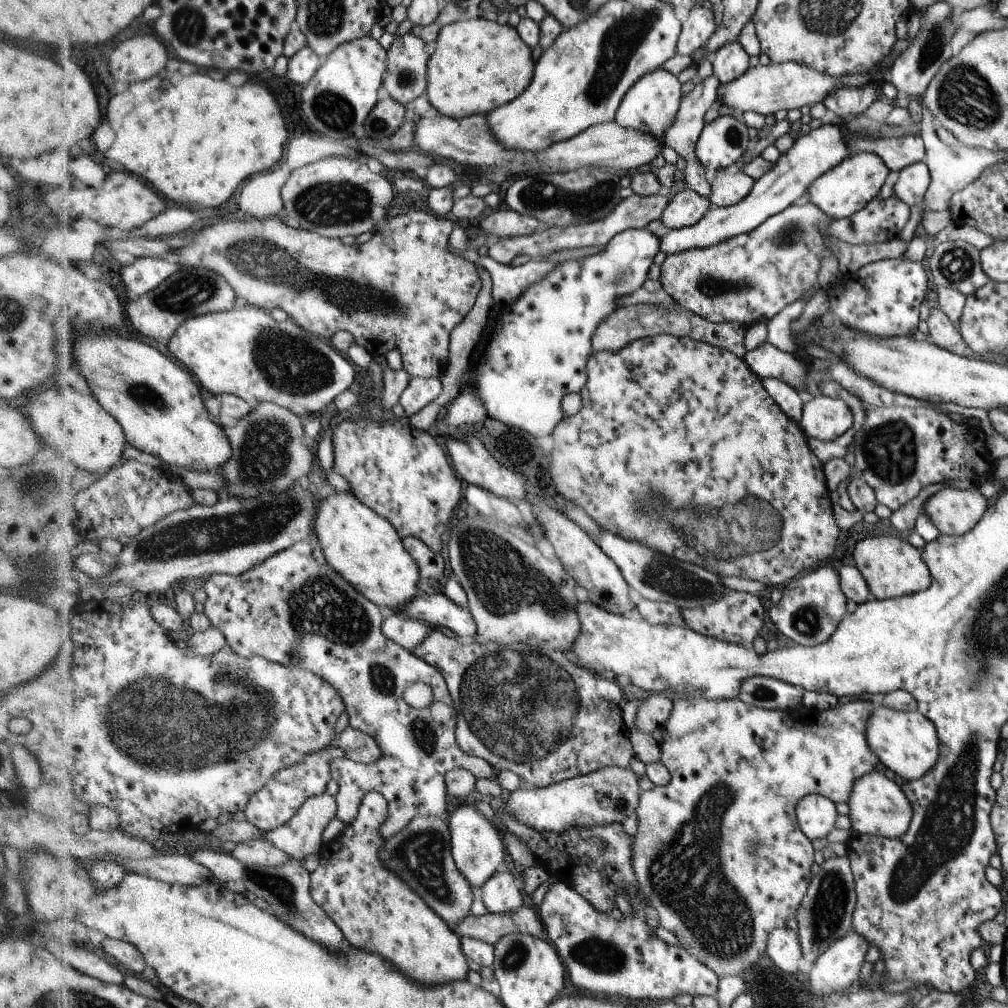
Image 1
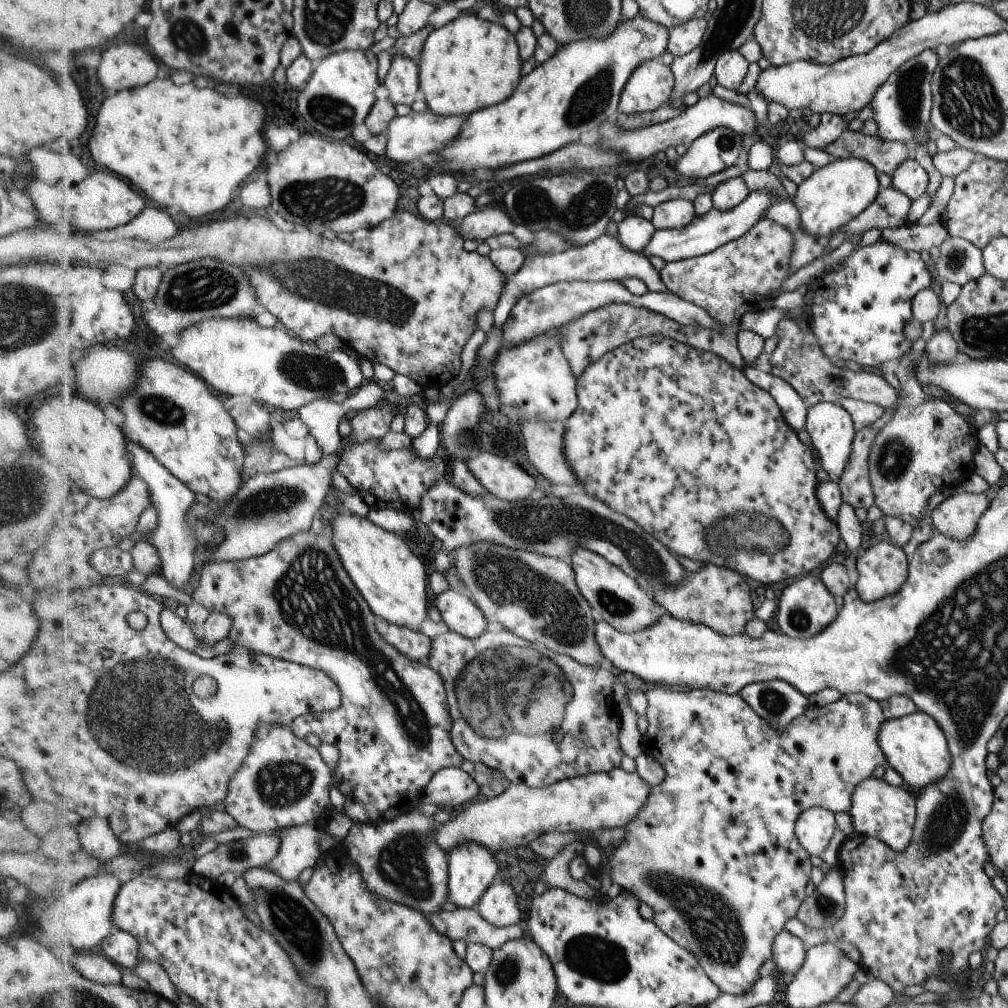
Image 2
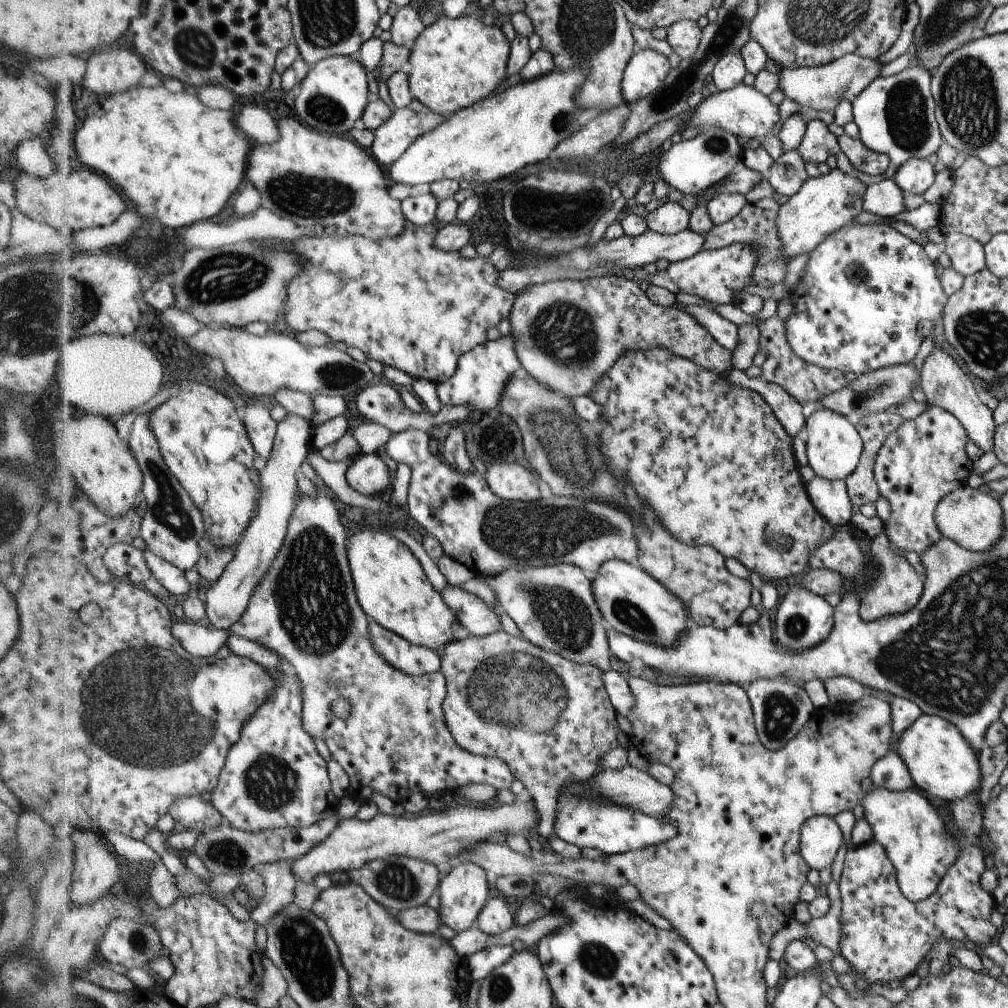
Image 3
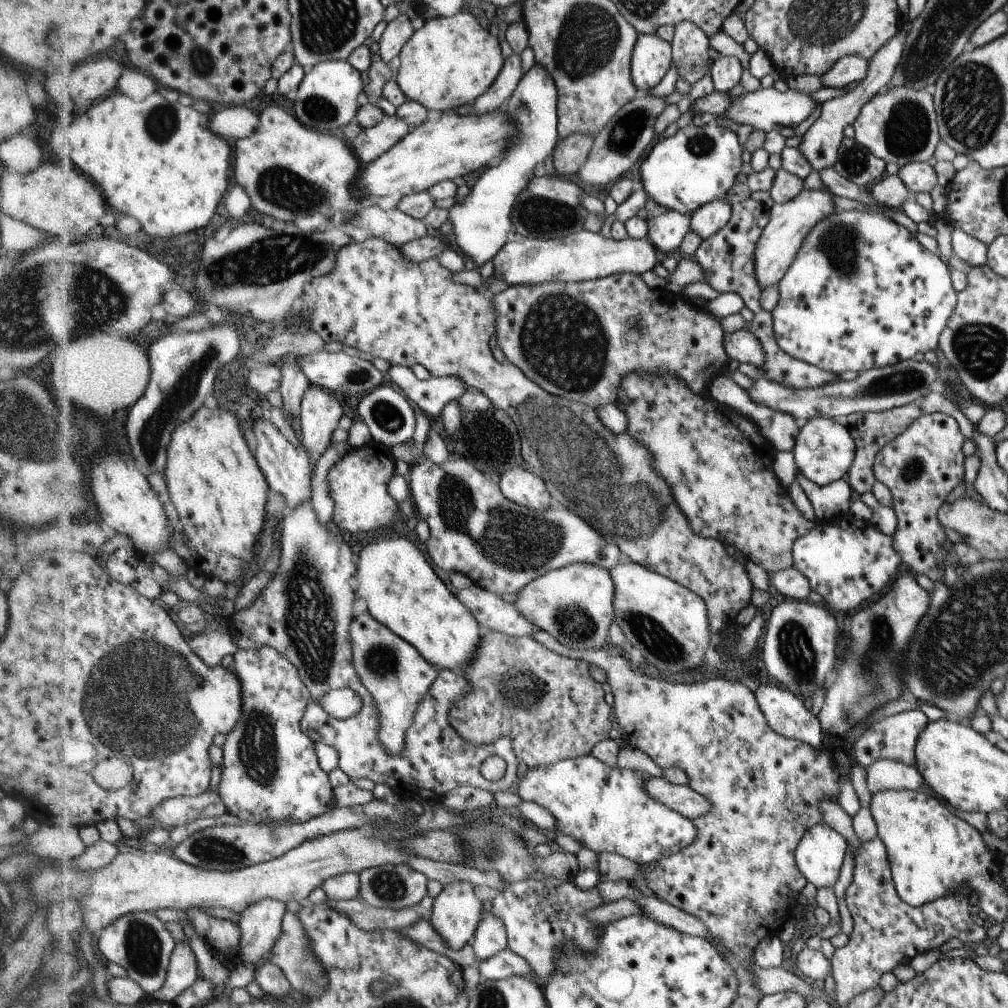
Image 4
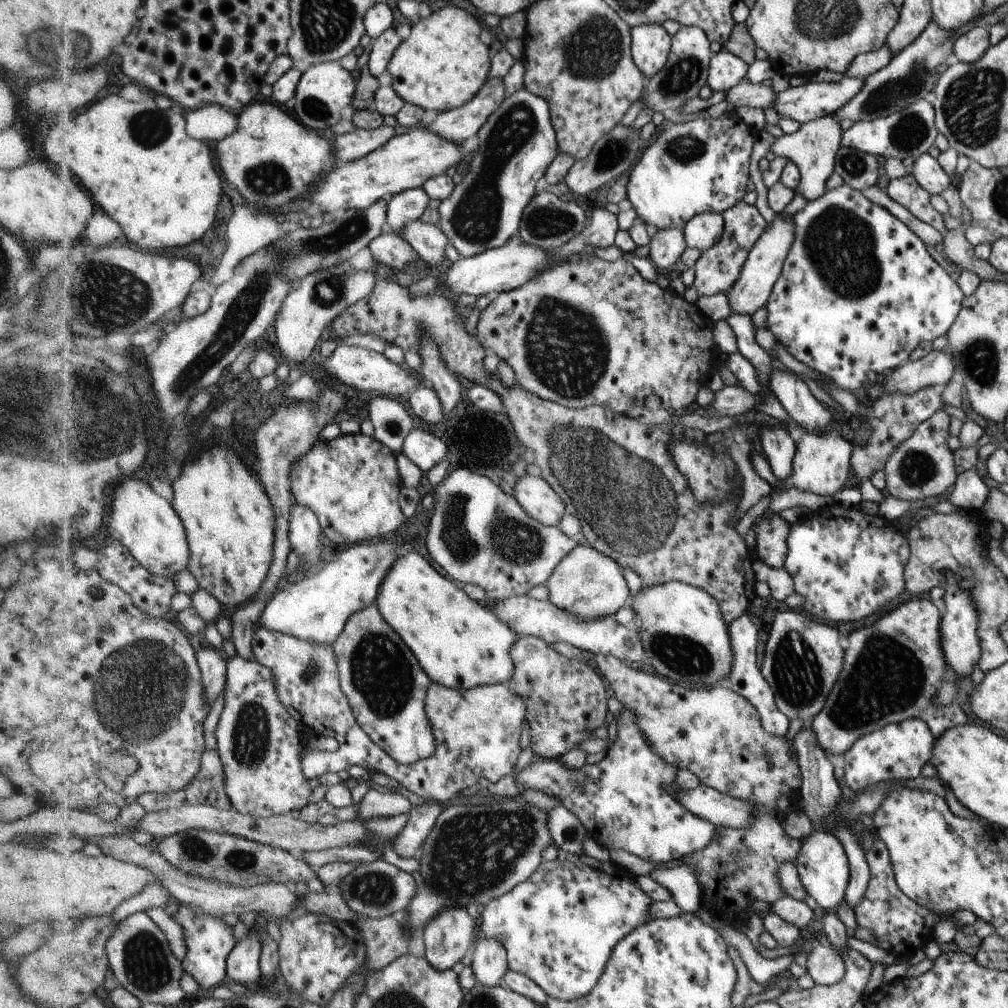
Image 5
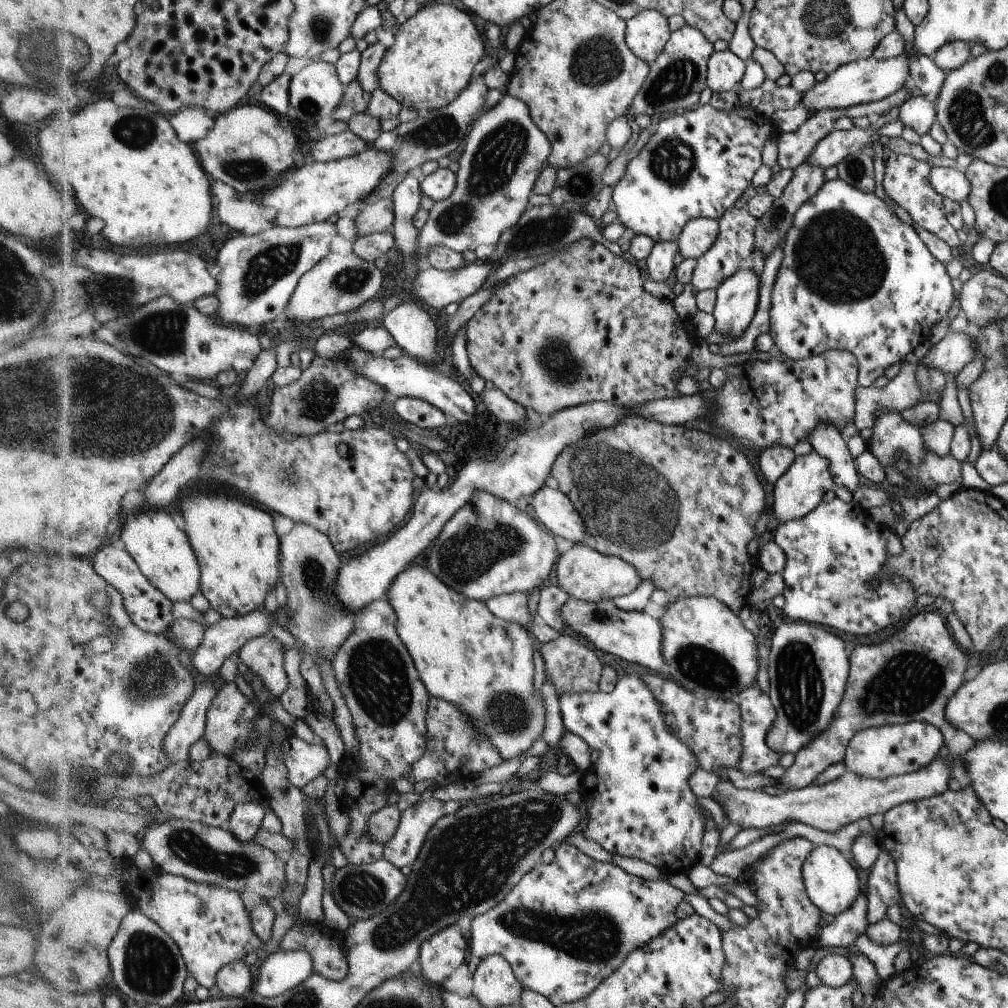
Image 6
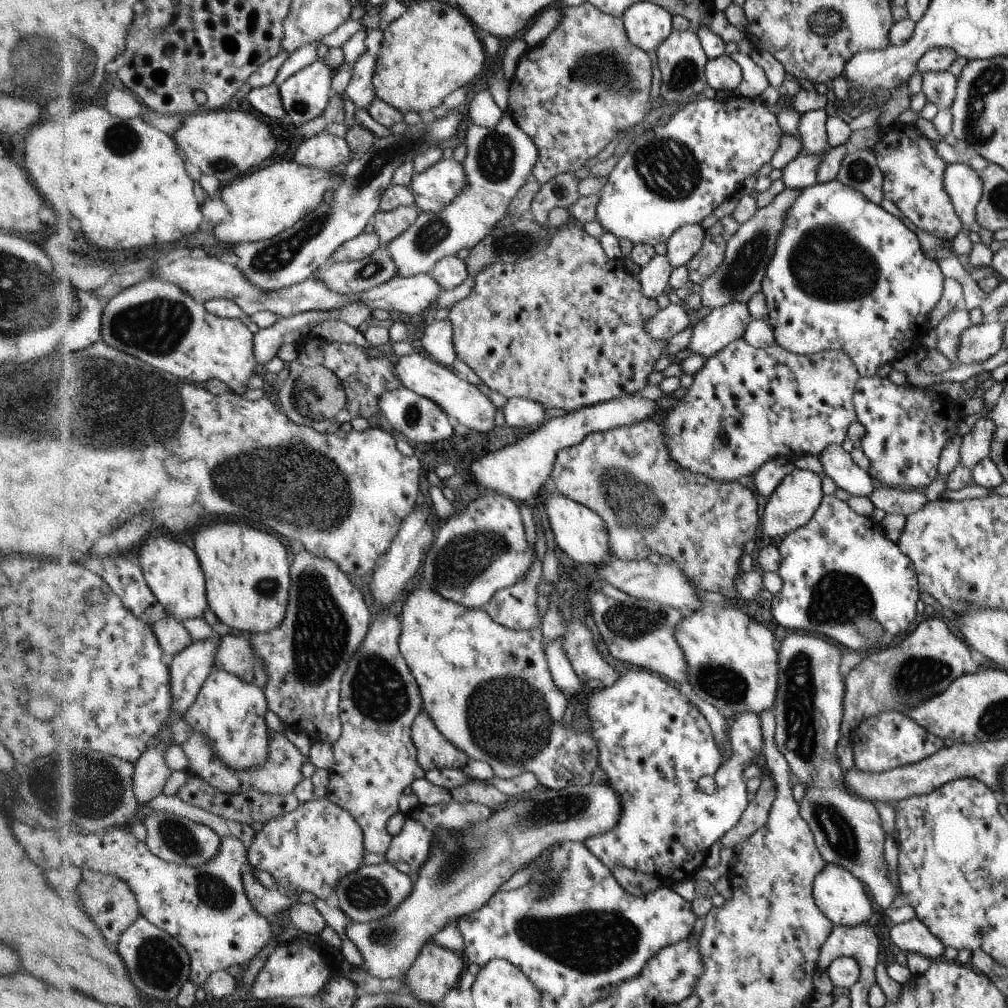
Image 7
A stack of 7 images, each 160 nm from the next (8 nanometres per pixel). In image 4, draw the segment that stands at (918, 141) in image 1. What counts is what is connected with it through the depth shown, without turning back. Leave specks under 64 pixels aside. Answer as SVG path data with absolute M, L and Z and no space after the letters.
M844 137L841 155L833 166L836 172L855 185L870 188L886 174L887 162L872 154L854 137Z

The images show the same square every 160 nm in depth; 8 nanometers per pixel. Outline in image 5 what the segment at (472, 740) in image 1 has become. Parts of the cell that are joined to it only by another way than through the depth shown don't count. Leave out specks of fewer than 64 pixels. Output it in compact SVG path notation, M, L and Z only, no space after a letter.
M526 635L516 640L510 652L514 660L514 678L506 682L506 686L515 691L526 703L525 720L530 728L531 748L534 759L560 759L567 752L576 749L585 739L592 738L592 732L606 724L606 688L604 680L596 674L596 670L582 660L569 659L561 655L544 639Z

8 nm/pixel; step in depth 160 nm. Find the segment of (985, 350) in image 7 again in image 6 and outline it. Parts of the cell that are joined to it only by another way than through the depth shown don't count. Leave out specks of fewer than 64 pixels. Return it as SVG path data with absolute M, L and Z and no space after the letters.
M947 333L937 344L932 345L929 351L918 362L918 369L920 365L927 365L933 369L939 370L944 376L956 376L970 361L976 358L975 343L973 338L968 334Z

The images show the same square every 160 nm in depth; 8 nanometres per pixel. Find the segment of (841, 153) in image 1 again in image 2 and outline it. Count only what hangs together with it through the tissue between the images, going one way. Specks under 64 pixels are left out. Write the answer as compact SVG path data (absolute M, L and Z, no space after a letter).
M757 190L750 192L738 206L732 210L721 211L712 207L705 215L698 215L690 225L679 229L656 229L655 236L648 243L642 255L646 258L658 256L667 263L681 261L716 250L718 247L744 236L760 219L772 205L778 204L781 200L777 192L771 190Z

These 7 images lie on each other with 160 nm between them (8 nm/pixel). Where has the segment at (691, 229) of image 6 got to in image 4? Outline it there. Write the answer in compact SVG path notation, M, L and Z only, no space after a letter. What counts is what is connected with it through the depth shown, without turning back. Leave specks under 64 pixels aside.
M720 198L709 202L696 212L692 212L691 228L706 240L728 224L732 216L731 206L728 199Z

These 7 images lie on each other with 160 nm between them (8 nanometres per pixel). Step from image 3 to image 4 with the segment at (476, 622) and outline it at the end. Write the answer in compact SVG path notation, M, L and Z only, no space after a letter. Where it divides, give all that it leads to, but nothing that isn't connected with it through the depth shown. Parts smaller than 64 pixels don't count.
M472 583L467 589L460 589L456 594L484 631L492 630L513 637L522 637L531 636L540 630L535 623L531 623L519 613L515 604L507 603L484 587Z

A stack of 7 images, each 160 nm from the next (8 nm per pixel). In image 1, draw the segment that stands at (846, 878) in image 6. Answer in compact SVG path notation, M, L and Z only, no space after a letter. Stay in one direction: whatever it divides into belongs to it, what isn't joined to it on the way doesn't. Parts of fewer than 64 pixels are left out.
M814 793L798 802L796 812L803 833L812 841L826 838L828 832L834 828L834 820L838 816L836 806L831 798Z

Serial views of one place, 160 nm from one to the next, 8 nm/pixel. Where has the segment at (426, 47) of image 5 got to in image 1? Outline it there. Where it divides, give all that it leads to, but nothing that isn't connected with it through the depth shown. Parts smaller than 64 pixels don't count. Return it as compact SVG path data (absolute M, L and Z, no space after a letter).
M481 17L454 21L441 28L437 38L435 52L431 55L427 66L427 98L433 110L450 118L461 119L472 115L487 115L499 106L507 105L519 97L531 84L535 74L532 52L519 31L509 24L501 24L495 20Z

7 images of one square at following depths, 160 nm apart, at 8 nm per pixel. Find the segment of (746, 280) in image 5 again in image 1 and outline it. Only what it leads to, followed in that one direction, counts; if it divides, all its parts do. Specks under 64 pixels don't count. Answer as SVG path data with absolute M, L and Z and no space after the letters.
M856 153L844 159L837 167L825 172L810 185L810 201L834 220L851 217L879 196L880 188L886 182L890 171L890 167L879 154Z

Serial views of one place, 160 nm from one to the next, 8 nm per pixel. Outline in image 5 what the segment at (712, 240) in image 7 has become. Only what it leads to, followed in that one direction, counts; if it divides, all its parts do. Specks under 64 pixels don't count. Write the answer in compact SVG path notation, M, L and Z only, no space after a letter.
M743 200L738 201L731 209L723 213L723 217L725 225L720 240L714 246L703 250L700 258L693 266L695 270L693 284L700 297L702 295L717 295L720 293L728 294L732 290L750 249L767 227L766 220L758 211L756 205L748 204Z

